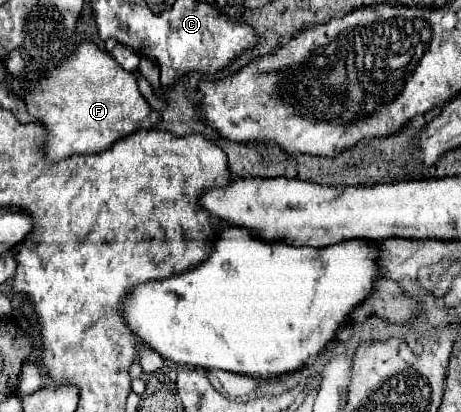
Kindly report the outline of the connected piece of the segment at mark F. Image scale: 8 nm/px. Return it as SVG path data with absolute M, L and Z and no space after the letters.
M93 41L75 43L73 53L61 63L49 63L41 71L33 69L33 77L21 85L21 97L29 115L47 131L45 159L53 163L75 153L97 153L133 131L159 125L161 113L151 109L141 95L137 79L139 71L125 71Z

